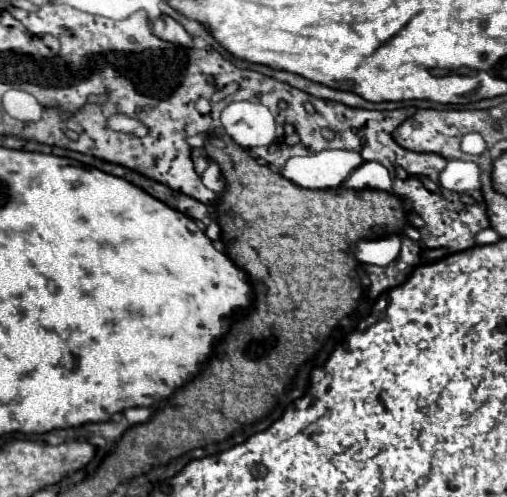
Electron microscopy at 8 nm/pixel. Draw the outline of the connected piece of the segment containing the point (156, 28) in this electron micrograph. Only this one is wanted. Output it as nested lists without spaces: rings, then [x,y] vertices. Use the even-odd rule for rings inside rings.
[[[160,16],[154,22],[152,32],[160,40],[166,40],[166,42],[172,42],[172,44],[178,44],[178,46],[184,46],[184,48],[192,48],[194,46],[192,36],[174,18],[170,18],[170,16]]]

